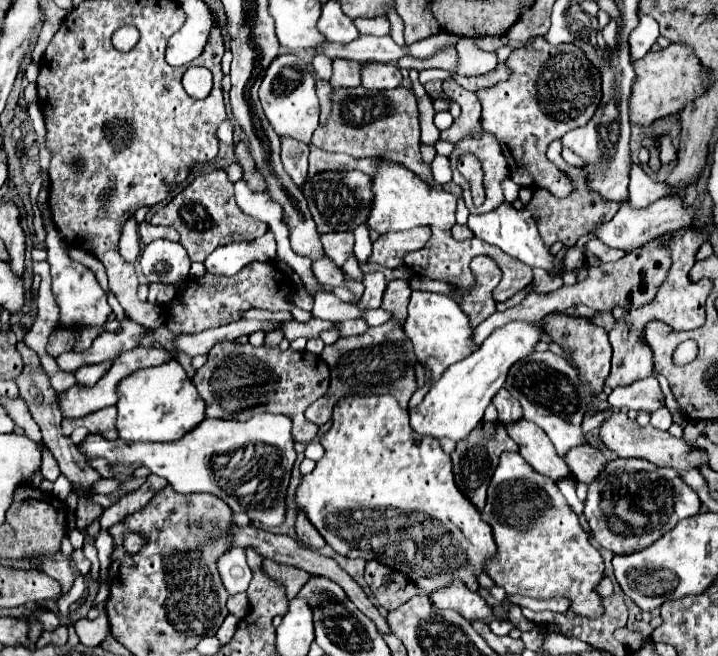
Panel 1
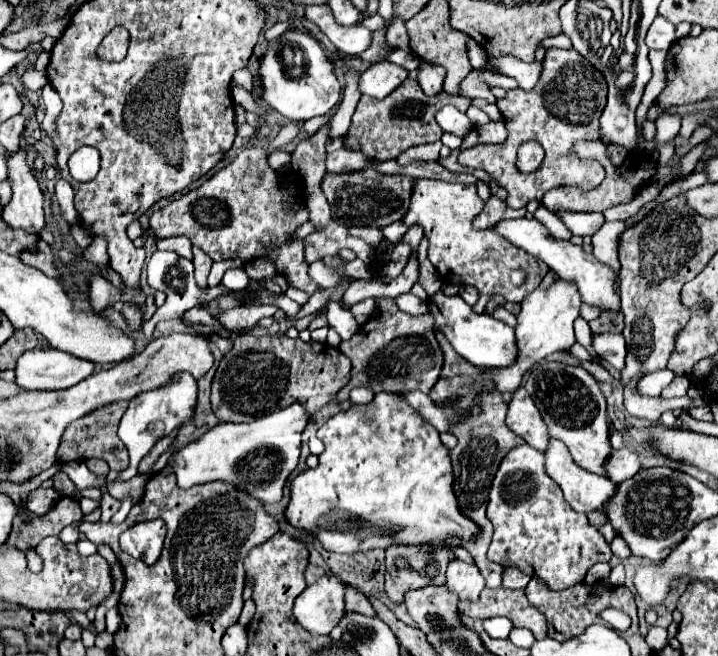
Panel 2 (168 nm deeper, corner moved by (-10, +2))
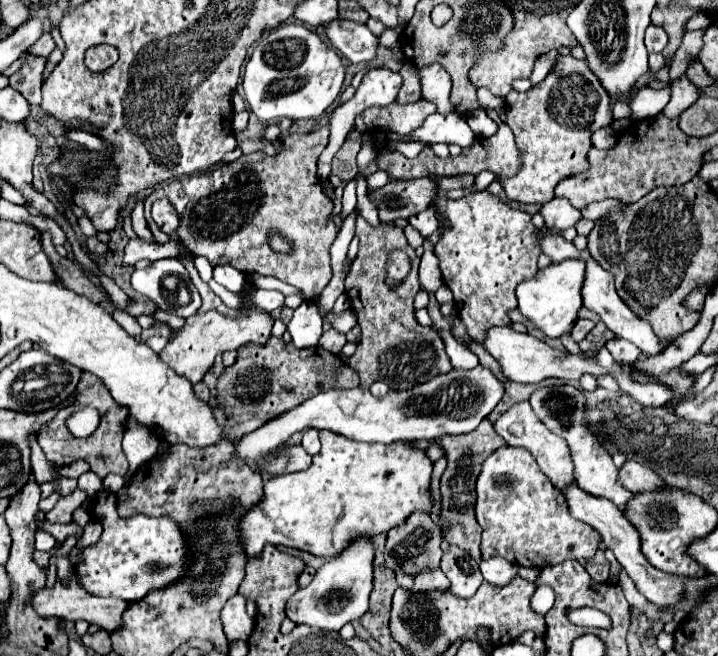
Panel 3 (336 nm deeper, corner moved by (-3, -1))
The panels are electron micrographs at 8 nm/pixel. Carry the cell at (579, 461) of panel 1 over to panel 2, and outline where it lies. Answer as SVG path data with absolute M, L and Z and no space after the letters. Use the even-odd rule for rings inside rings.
M616 449L612 453L612 457L608 457L608 461L604 461L604 469L608 469L606 477L612 479L614 483L620 483L620 481L626 481L628 477L636 475L642 465L638 461L638 455L632 453L630 449Z

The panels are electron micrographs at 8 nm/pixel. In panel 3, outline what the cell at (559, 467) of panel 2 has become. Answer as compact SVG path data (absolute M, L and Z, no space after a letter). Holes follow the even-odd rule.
M571 484L563 492L563 496L565 496L567 504L569 504L569 512L571 512L573 518L583 520L583 522L591 524L595 530L599 530L605 548L609 548L615 554L615 558L619 560L619 564L625 568L625 572L629 574L629 578L635 582L637 590L649 602L653 602L659 608L671 608L671 606L675 606L675 604L679 604L683 600L685 588L683 588L681 578L673 576L673 574L667 574L667 572L661 572L659 568L653 568L653 564L649 564L645 560L645 556L641 552L641 538L639 538L637 528L633 528L633 524L629 524L629 520L625 518L625 514L613 502L609 502L605 498L589 496L581 488L577 488L577 484Z

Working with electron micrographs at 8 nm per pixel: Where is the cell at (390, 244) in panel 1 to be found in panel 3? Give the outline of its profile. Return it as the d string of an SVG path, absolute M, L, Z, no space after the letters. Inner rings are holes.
M427 208L425 212L419 212L417 216L411 216L409 218L409 224L413 228L417 228L421 232L421 236L431 236L437 230L439 220L435 218L435 212L431 208Z

